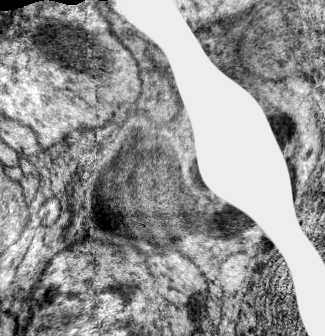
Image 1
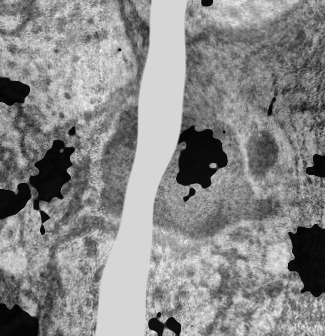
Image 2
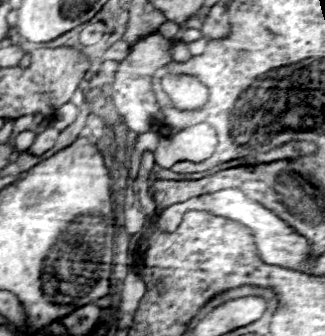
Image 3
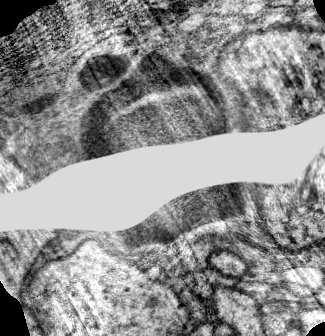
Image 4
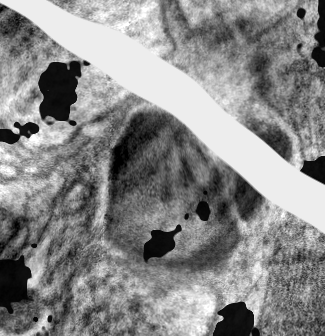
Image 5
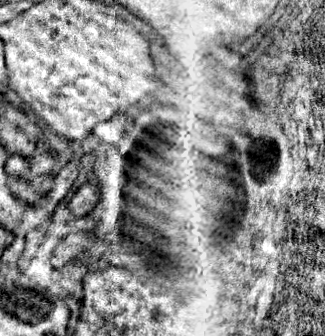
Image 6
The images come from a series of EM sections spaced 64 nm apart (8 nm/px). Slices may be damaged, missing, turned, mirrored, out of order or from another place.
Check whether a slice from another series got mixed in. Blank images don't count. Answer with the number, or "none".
3

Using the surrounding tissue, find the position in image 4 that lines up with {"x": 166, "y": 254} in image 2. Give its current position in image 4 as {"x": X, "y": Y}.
{"x": 247, "y": 126}

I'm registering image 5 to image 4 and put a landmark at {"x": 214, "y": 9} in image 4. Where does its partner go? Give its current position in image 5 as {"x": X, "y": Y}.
{"x": 257, "y": 288}

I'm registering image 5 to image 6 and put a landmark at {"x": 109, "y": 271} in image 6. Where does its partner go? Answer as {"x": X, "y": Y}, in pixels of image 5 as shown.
{"x": 95, "y": 267}

